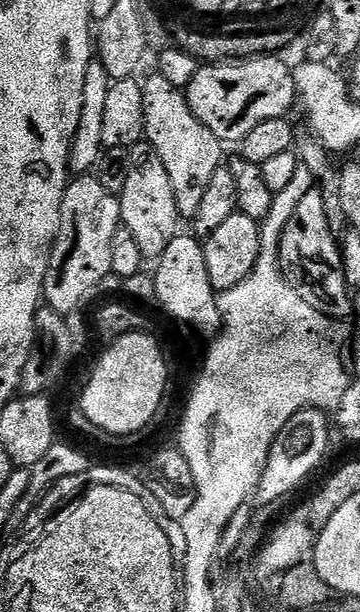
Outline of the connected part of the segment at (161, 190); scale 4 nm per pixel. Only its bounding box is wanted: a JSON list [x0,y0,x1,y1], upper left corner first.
[118,143,181,261]

